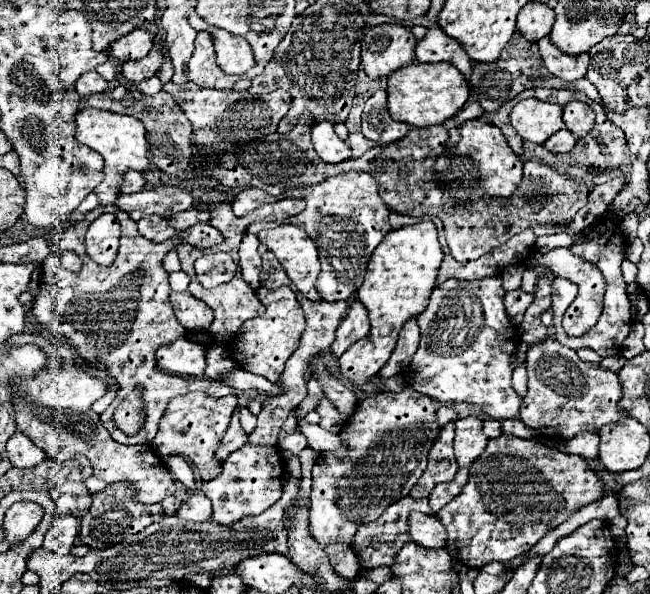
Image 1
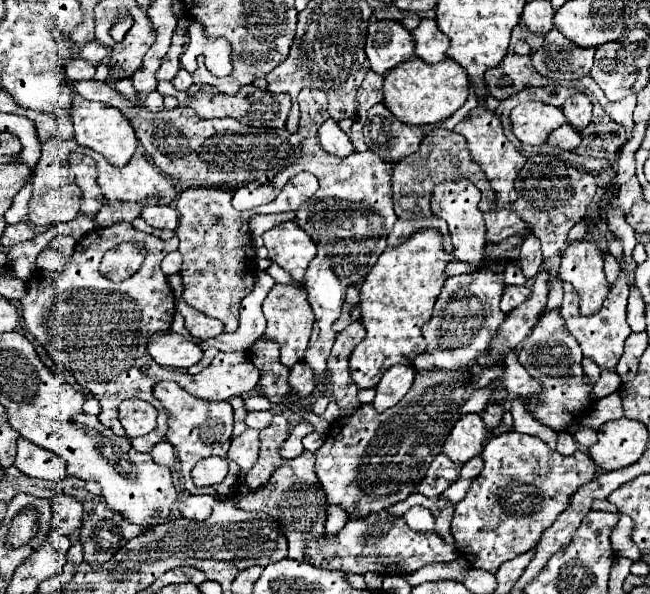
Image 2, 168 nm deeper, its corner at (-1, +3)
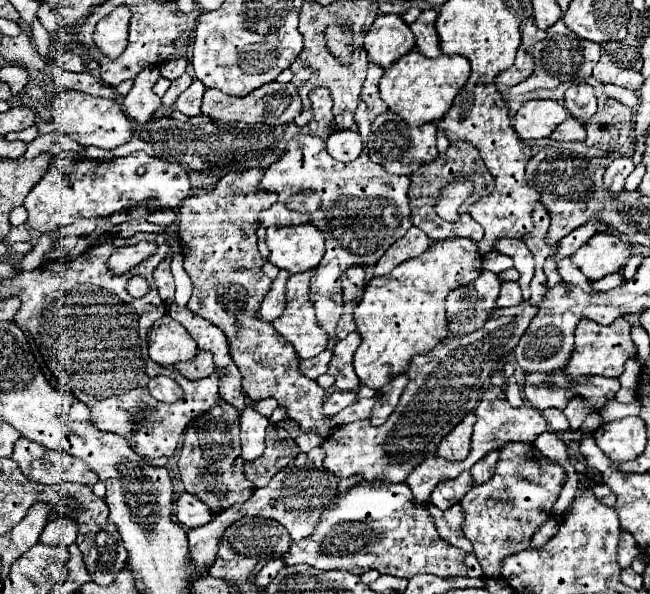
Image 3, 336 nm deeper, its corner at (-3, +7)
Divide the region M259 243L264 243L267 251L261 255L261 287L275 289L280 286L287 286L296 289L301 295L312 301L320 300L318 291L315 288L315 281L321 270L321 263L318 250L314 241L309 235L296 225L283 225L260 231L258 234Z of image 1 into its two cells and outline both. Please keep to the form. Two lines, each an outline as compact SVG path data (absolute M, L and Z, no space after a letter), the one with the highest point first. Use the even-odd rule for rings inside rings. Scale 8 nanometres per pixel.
M280 224L280 226L273 229L260 231L257 236L259 243L264 243L268 249L267 251L271 251L278 258L280 265L286 271L287 278L292 281L296 292L300 292L307 299L318 302L320 298L315 288L315 281L319 270L321 270L321 263L316 245L314 241L310 240L309 235L296 225Z
M271 251L261 255L261 287L275 289L280 286L294 288L292 281L287 278L286 271L280 265L280 261Z

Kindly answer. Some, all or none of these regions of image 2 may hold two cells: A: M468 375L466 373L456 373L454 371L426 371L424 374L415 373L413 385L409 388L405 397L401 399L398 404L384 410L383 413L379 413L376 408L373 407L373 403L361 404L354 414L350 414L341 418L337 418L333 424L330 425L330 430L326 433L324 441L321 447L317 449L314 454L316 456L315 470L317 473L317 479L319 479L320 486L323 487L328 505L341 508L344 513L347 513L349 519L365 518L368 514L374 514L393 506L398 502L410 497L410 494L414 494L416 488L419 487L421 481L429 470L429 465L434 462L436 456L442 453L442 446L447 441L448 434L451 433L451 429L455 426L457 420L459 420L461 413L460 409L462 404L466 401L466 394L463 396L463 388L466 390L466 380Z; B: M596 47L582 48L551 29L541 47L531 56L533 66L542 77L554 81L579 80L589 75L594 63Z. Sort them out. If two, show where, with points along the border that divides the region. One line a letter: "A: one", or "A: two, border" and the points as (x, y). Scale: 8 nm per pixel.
A: one
B: one

